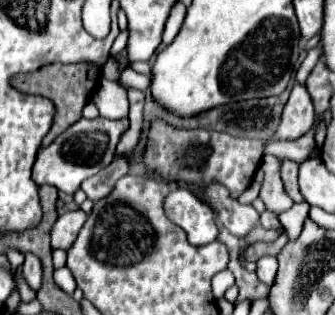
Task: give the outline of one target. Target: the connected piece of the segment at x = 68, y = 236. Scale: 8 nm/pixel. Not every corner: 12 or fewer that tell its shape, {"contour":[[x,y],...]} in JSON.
{"contour":[[81,208],[61,214],[51,248],[69,250],[87,220]]}

